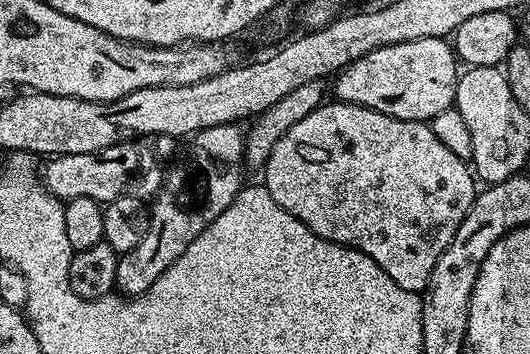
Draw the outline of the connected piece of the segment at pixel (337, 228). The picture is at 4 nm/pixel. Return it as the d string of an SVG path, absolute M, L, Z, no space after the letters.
M325 101L302 117L298 125L290 125L278 137L278 145L270 149L262 174L263 187L286 213L298 217L318 237L366 253L402 289L417 293L423 292L430 281L438 257L458 233L462 217L466 217L478 194L471 166L454 157L434 137L427 122L390 117L357 103L339 101Z

